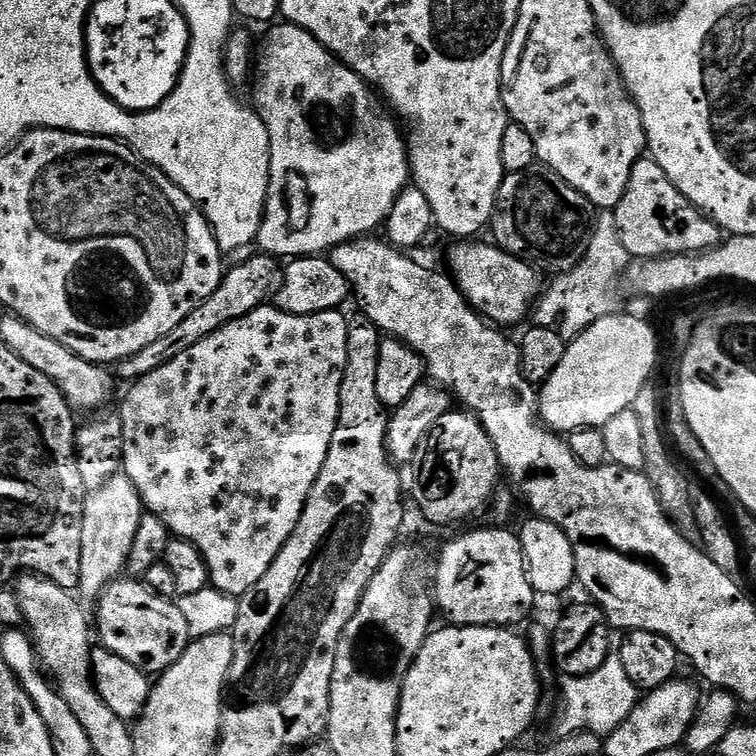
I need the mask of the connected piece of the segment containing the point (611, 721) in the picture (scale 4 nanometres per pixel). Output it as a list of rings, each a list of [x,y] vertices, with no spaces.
[[[613,650],[594,674],[564,676],[562,682],[560,700],[564,705],[560,708],[560,721],[556,724],[557,737],[577,732],[590,732],[596,738],[609,736],[622,726],[622,722],[626,722],[626,718],[630,718],[638,703],[638,689],[622,667],[622,654],[618,650]]]

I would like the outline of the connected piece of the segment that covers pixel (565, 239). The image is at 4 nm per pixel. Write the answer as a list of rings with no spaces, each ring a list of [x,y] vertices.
[[[537,162],[526,170],[505,175],[496,195],[496,209],[492,211],[491,239],[496,247],[501,248],[509,256],[516,256],[537,270],[552,272],[551,274],[569,272],[571,268],[578,266],[578,262],[582,262],[586,250],[590,250],[590,238],[596,225],[596,217],[597,213],[591,202],[581,192],[574,190],[574,186],[570,186],[558,174]]]

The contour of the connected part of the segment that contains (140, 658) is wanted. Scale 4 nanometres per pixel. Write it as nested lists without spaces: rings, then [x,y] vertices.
[[[119,578],[109,584],[95,605],[94,628],[107,651],[145,674],[159,674],[174,666],[192,640],[178,604],[162,599],[136,578]]]

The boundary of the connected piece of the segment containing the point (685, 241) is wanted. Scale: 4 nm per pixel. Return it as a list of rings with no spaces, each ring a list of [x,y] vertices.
[[[641,158],[630,170],[626,194],[614,210],[618,234],[629,257],[654,260],[658,256],[687,256],[709,252],[722,242],[722,230],[704,212],[699,212],[666,178],[662,166],[651,158]]]

